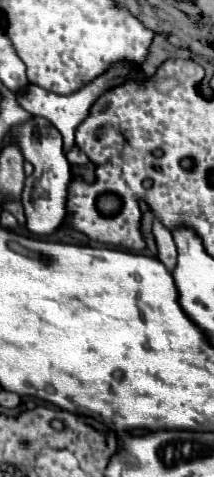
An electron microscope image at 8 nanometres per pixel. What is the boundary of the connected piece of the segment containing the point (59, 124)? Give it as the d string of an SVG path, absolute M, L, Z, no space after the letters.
M115 64L115 68L111 68L107 74L101 74L99 78L95 78L91 84L87 84L87 86L81 88L81 90L77 90L75 94L59 96L59 94L51 94L51 92L43 90L43 88L39 88L39 86L29 86L25 92L17 94L17 100L19 100L19 104L21 104L29 114L41 116L41 118L49 120L49 122L63 134L63 146L65 146L65 152L69 152L69 148L73 146L71 142L75 142L75 140L73 140L75 128L87 118L89 108L93 106L93 102L95 102L103 92L107 92L109 88L121 84L123 78L129 76L131 72L137 72L137 68L131 66L131 64L127 64L127 66L125 66L125 64Z

